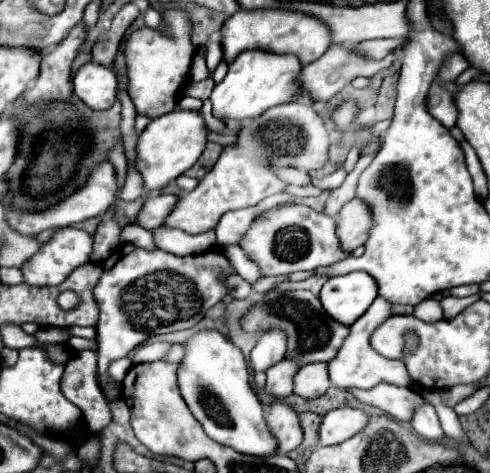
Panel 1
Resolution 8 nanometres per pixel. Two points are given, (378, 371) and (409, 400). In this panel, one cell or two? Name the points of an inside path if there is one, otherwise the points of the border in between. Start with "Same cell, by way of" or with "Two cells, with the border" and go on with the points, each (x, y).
Two cells, with the border (348, 390), (354, 388), (370, 389), (374, 386), (377, 386), (378, 384), (383, 383), (395, 384), (404, 388), (416, 388)

